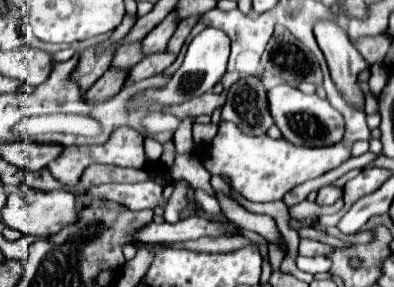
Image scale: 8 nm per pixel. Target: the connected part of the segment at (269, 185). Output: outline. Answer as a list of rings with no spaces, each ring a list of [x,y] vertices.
[[[222,122],[214,140],[202,148],[200,160],[210,174],[230,178],[230,186],[250,202],[272,202],[282,200],[286,192],[294,186],[304,184],[306,180],[318,178],[320,174],[340,166],[350,158],[350,150],[342,142],[326,148],[306,148],[294,146],[286,138],[270,138],[268,134],[262,136],[248,136],[238,130],[232,122]]]

